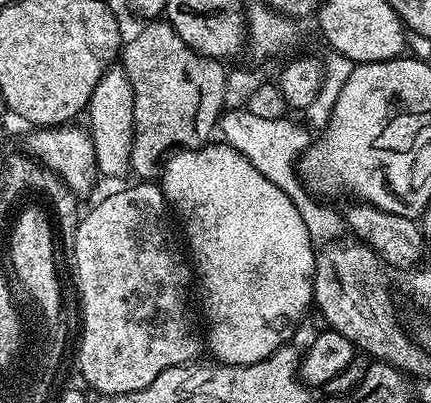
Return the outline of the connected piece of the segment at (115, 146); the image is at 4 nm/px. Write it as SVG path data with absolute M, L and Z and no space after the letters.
M120 65L110 66L101 74L100 81L91 93L87 108L87 130L93 139L97 170L102 176L130 174L134 109L133 90L131 81L125 76L125 68Z

